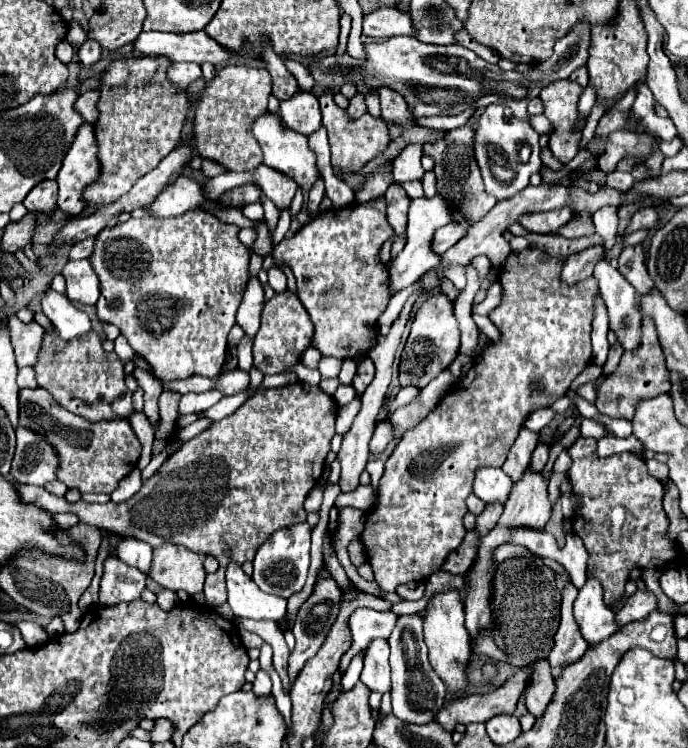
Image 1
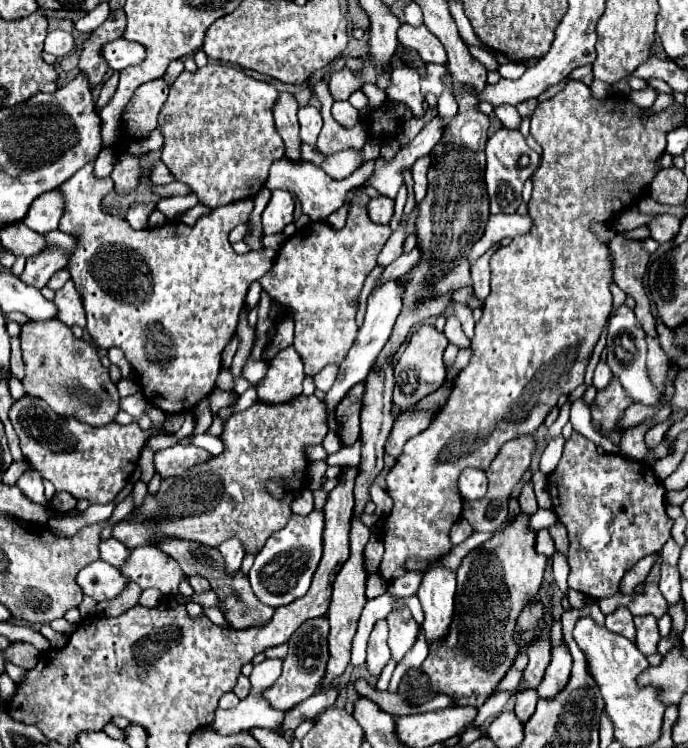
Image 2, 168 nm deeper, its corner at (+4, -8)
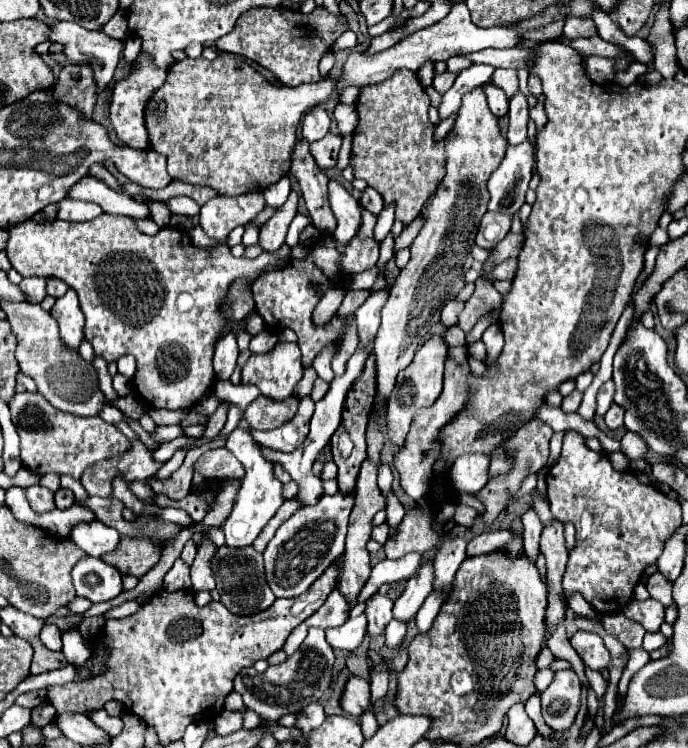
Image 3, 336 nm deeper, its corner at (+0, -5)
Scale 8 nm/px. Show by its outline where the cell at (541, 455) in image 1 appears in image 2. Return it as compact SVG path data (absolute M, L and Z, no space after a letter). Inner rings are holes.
M525 483L523 485L523 491L521 491L521 497L519 497L519 505L521 505L521 513L525 515L535 515L537 513L537 499L535 499L535 493L533 493L533 483Z

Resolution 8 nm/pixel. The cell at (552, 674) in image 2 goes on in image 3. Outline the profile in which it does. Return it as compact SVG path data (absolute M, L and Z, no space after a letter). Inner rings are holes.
M569 670L555 672L553 682L541 694L543 718L553 730L567 730L573 724L573 718L581 702L581 682L577 674Z

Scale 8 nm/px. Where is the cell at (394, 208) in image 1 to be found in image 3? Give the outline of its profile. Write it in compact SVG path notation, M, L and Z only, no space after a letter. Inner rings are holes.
M365 188L359 202L365 204L365 208L369 208L369 212L373 212L373 214L379 214L383 210L383 206L385 206L381 196L379 196L379 192L373 190L373 188Z

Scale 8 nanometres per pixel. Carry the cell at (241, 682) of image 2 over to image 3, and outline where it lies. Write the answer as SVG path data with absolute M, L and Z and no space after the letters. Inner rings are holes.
M309 628L309 632L307 632L303 644L299 646L299 650L293 656L289 656L285 662L281 662L277 666L269 666L263 674L257 674L255 668L243 668L237 674L237 678L235 678L235 692L239 692L243 696L245 706L251 708L253 712L257 712L261 718L279 720L285 714L297 714L297 712L301 712L307 704L317 702L323 696L323 692L331 684L333 662L335 662L335 654L333 654L333 648L325 640L325 632L321 628Z

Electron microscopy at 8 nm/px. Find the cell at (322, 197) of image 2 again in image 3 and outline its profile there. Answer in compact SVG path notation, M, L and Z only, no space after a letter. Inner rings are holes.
M329 180L327 200L339 224L339 230L333 232L333 238L337 242L337 248L345 248L345 244L357 234L357 228L361 224L359 202L337 180Z

